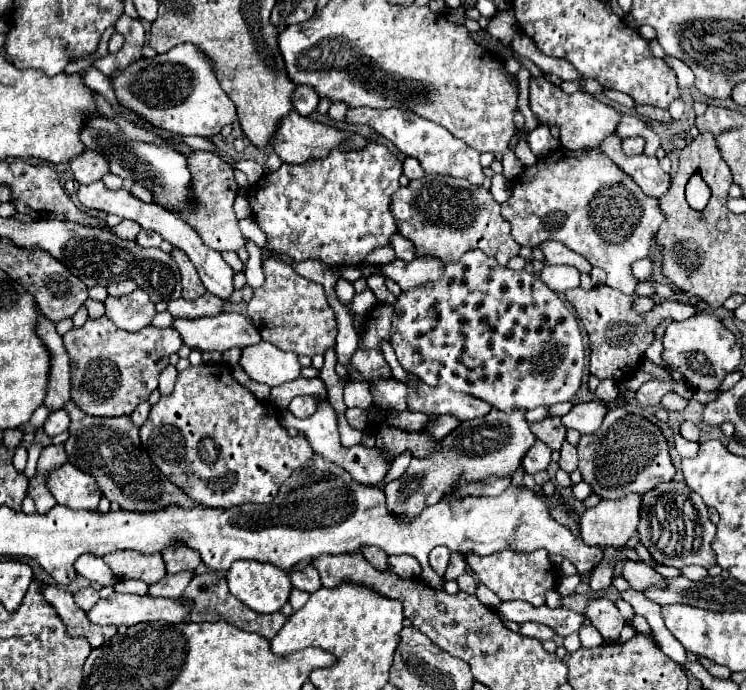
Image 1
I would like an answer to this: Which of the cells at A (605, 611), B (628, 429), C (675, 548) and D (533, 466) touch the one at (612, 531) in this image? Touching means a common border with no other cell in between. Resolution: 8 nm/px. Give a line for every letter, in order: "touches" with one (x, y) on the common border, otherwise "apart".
A: apart
B: touches (622, 496)
C: touches (639, 514)
D: apart

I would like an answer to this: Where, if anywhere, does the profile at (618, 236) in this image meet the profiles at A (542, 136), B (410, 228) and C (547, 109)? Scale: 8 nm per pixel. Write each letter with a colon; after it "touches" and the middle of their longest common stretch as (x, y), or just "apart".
A: touches (548, 152)
B: touches (509, 226)
C: touches (577, 149)

